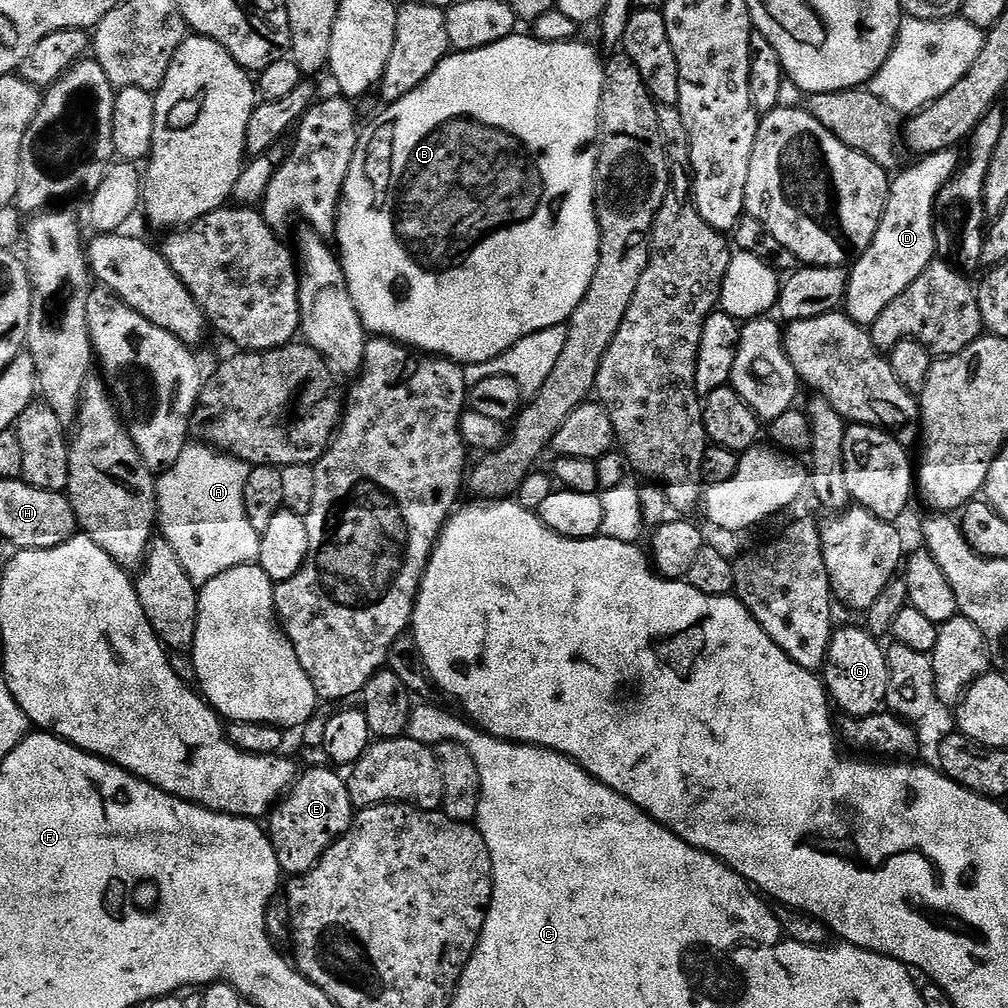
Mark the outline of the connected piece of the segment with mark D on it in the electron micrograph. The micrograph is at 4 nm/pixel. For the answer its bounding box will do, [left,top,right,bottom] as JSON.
[842,150,962,325]

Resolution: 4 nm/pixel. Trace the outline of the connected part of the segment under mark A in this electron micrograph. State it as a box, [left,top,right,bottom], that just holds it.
[156,447,260,586]

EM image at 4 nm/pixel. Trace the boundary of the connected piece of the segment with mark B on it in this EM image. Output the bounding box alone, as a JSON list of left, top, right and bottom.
[334,34,604,366]

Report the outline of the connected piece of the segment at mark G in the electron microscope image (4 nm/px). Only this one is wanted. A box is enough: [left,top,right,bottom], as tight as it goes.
[822,627,890,717]

